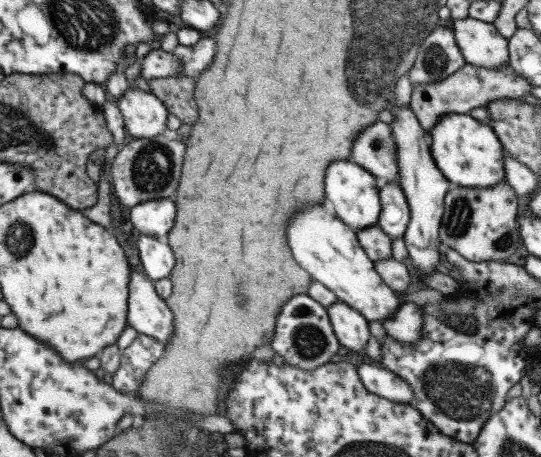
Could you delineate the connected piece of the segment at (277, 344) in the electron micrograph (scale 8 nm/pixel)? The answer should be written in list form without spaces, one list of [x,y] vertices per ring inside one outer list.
[[[306,292],[290,296],[280,306],[274,322],[270,346],[285,363],[301,370],[311,370],[327,363],[339,345],[332,331],[326,308],[315,302]]]

